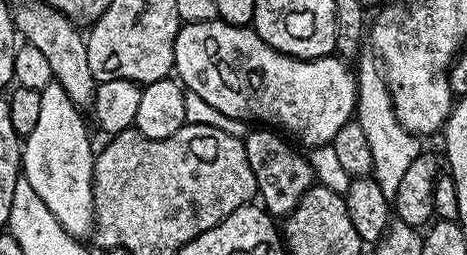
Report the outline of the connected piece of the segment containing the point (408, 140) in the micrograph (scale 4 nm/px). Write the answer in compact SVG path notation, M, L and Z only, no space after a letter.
M361 55L358 60L359 64L358 99L354 116L362 126L362 130L366 130L366 139L370 141L370 155L374 158L370 175L378 182L378 186L382 186L382 194L391 197L398 190L398 182L402 182L402 177L406 175L410 162L422 155L421 141L406 131L398 122L388 87L384 82L384 74L380 71L375 55Z

